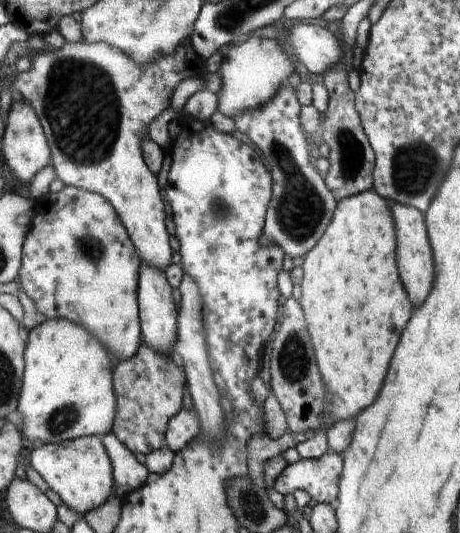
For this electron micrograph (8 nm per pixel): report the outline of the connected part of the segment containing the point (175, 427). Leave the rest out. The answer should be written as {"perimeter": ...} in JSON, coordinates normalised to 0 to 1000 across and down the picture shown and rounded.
{"perimeter":[[[398,765],[365,792],[361,814],[357,814],[359,837],[374,848],[391,848],[400,837],[422,827],[437,814],[435,792],[422,765]]]}

